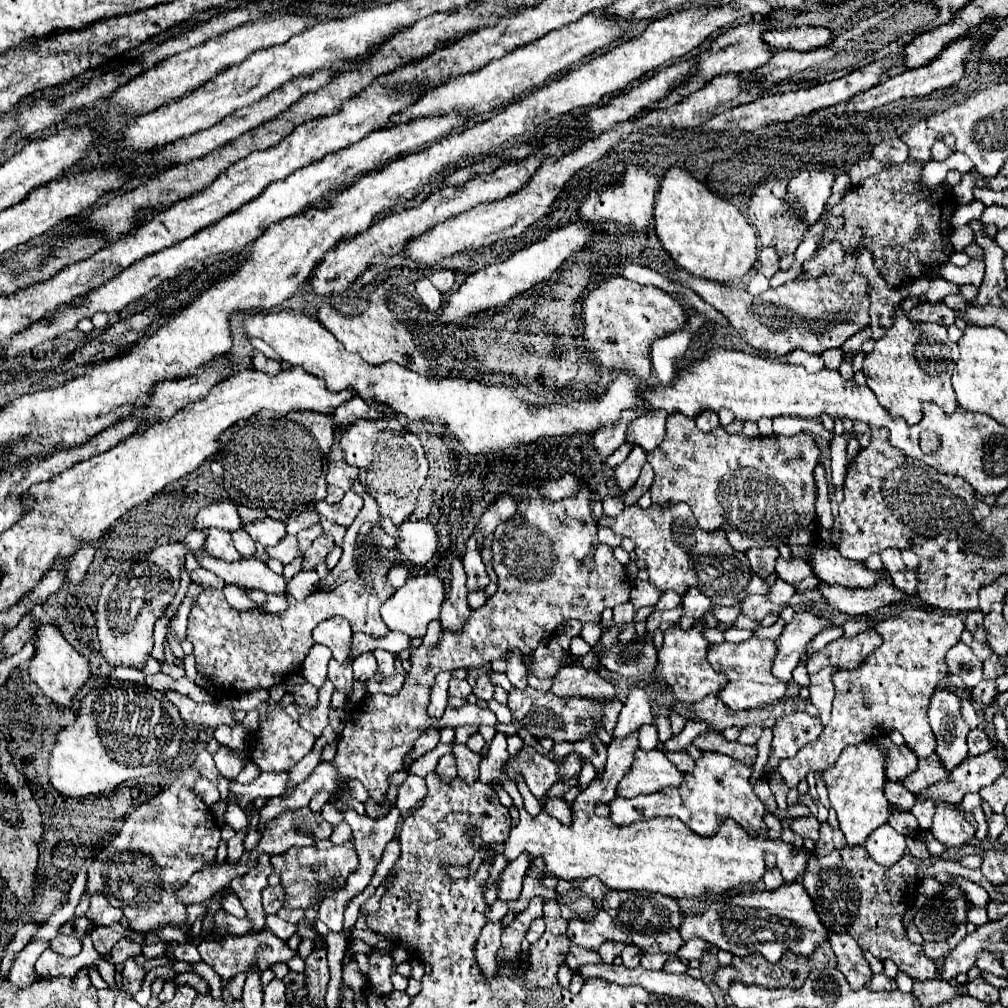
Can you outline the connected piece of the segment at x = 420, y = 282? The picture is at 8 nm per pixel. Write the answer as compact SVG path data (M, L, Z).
M420 276L414 284L416 284L418 296L420 296L422 302L428 306L428 310L438 310L440 304L442 304L442 300L444 300L444 298L442 298L442 292L440 292L438 288L434 288L426 276Z

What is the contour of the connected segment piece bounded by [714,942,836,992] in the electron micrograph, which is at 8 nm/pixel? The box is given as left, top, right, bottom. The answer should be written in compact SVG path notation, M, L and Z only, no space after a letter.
M824 942L816 952L814 956L798 956L794 952L786 952L782 956L780 962L772 964L768 962L764 956L744 956L744 958L736 958L732 964L728 966L718 966L718 970L714 972L714 982L716 986L722 990L722 992L728 992L730 984L734 984L734 980L742 980L742 984L756 984L756 986L762 986L762 988L800 988L806 980L806 976L810 974L810 970L816 966L816 964L824 964L824 962L832 962L836 960L834 958L834 952L830 948L828 942Z

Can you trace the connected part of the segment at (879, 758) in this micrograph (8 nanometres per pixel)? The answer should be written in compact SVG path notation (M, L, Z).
M862 742L846 748L836 760L836 766L822 774L828 788L830 804L838 814L840 830L844 832L848 844L864 844L868 834L884 824L890 816L892 806L884 798L886 760L888 752L884 748L880 748L876 742Z

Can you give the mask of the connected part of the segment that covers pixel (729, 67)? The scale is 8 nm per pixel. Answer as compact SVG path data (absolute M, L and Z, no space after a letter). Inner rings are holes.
M748 22L748 24L742 24L742 26L726 30L722 36L718 36L712 42L712 46L706 52L702 52L698 56L696 74L682 88L670 92L664 100L652 104L650 108L668 108L668 106L680 102L684 96L688 96L688 94L696 92L698 88L702 88L714 76L720 76L720 74L726 74L726 72L750 72L754 68L760 68L762 64L766 64L766 60L770 60L770 56L774 56L772 48L766 48L766 44L762 44L762 32L768 32L768 30L774 30L774 28L776 26L770 24L770 22Z

